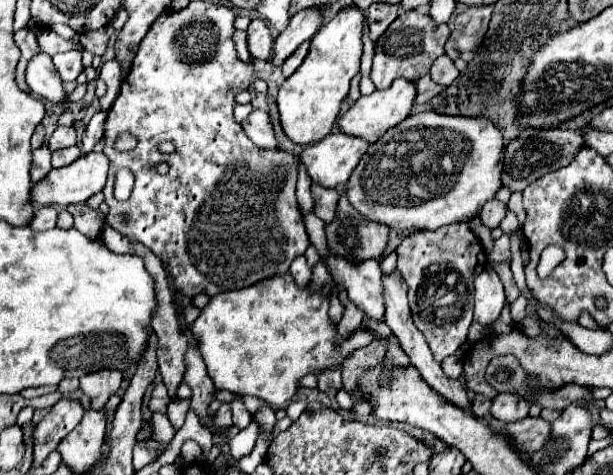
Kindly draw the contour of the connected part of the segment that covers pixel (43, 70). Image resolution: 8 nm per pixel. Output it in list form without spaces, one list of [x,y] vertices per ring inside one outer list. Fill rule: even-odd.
[[[40,52],[30,60],[30,64],[26,68],[26,82],[34,96],[38,96],[46,102],[52,102],[52,104],[66,102],[66,92],[62,88],[62,80],[56,74],[56,68],[48,54]]]

